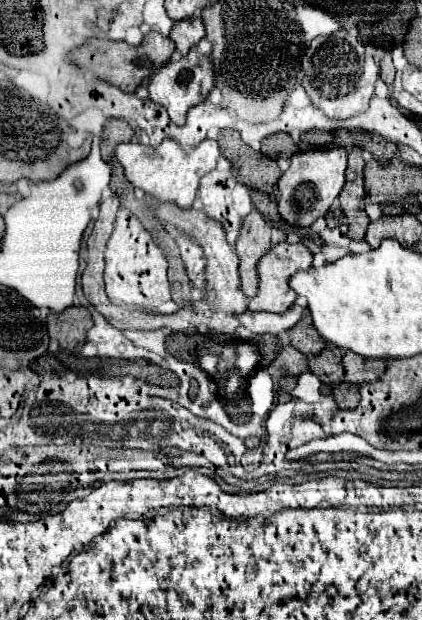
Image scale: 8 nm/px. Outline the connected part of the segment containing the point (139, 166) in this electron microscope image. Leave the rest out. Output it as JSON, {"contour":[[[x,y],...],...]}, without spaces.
{"contour":[[[174,139],[162,141],[162,145],[158,145],[156,149],[132,141],[120,143],[116,147],[116,159],[124,167],[124,175],[134,187],[140,187],[144,193],[152,195],[162,203],[176,203],[182,209],[192,207],[200,177],[216,167],[218,157],[220,157],[220,149],[214,139],[204,139],[200,145],[196,145],[190,151],[184,151]]]}

